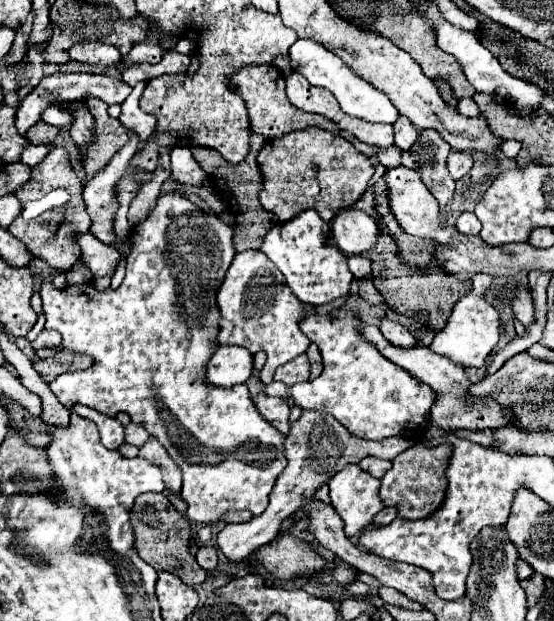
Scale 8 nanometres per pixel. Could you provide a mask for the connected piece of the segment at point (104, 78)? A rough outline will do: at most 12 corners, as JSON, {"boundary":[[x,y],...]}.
{"boundary":[[52,73],[20,103],[24,135],[52,101],[122,103],[132,87],[114,75]]}

